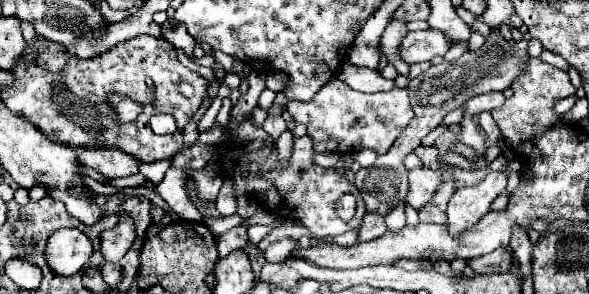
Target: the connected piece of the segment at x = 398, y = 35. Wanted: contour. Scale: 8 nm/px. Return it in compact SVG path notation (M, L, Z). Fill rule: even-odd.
M392 19L380 39L380 53L384 57L394 57L394 53L398 53L398 45L402 41L402 37L406 35L406 21L398 21L398 19Z

